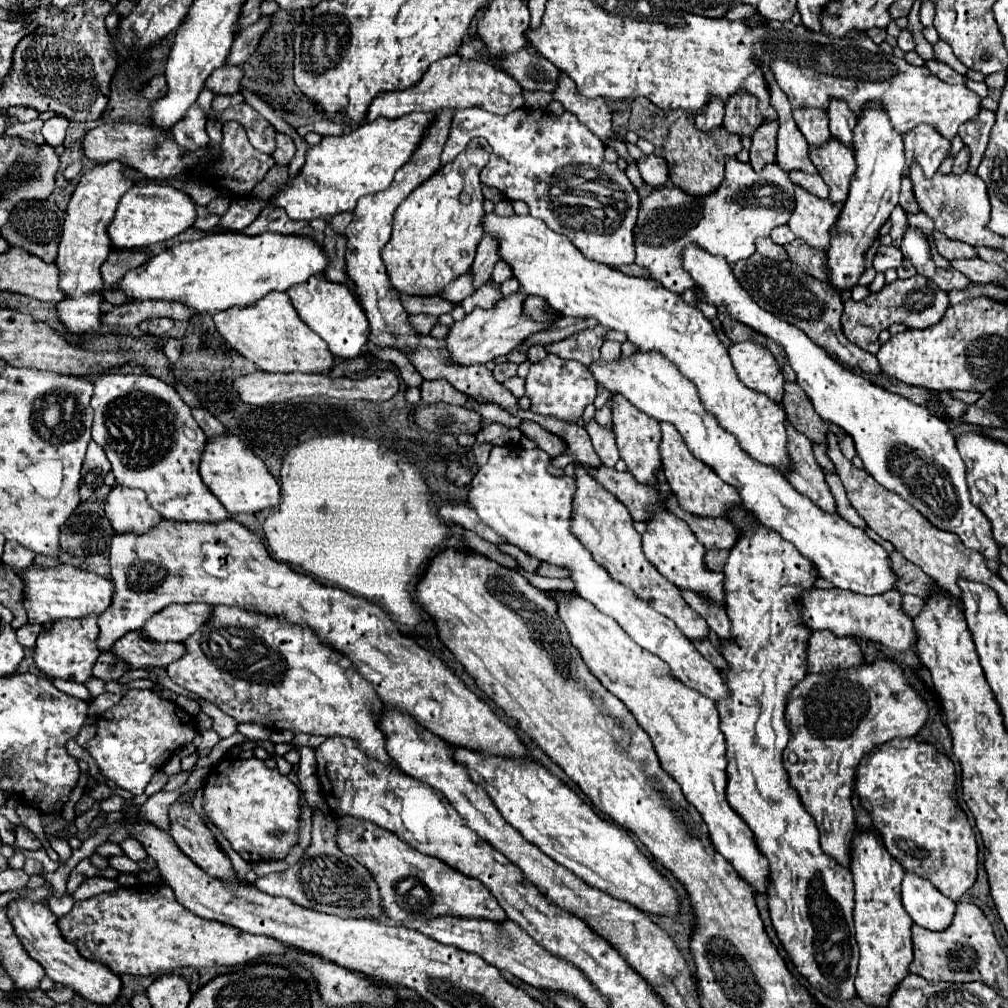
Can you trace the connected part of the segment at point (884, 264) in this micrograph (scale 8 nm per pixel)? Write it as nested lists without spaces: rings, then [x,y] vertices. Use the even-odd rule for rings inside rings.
[[[880,246],[874,258],[874,270],[876,272],[886,272],[888,268],[898,268],[902,264],[904,256],[900,248],[896,246]]]

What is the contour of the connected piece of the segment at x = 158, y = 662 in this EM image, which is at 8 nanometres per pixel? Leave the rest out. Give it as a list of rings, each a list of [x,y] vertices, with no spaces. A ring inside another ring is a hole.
[[[132,630],[114,642],[112,652],[128,662],[132,668],[146,668],[146,666],[168,666],[170,662],[182,658],[186,652],[186,644],[182,642],[150,642],[142,636],[140,630]]]

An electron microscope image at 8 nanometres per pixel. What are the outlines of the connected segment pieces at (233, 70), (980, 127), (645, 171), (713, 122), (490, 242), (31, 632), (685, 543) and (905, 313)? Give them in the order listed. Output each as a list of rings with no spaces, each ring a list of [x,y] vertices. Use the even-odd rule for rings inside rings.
[[[224,66],[224,68],[214,70],[208,76],[206,88],[212,90],[214,94],[234,94],[240,90],[240,78],[242,78],[242,68]]]
[[[982,108],[974,116],[974,120],[962,124],[958,130],[958,136],[962,138],[964,146],[970,150],[970,164],[968,164],[970,174],[976,174],[976,170],[984,158],[992,126],[994,126],[994,112]]]
[[[656,154],[642,156],[638,162],[640,174],[646,184],[650,186],[664,186],[668,182],[668,166],[664,158],[658,158]]]
[[[710,100],[702,114],[696,114],[696,126],[702,132],[710,132],[712,128],[720,128],[724,118],[724,106],[720,100]]]
[[[486,234],[478,246],[478,252],[476,252],[476,258],[474,258],[474,264],[472,264],[472,274],[474,274],[474,286],[480,286],[484,282],[488,282],[496,262],[500,260],[500,254],[498,254],[498,240],[492,238],[490,234]]]
[[[26,622],[24,626],[20,626],[20,628],[16,630],[18,642],[20,642],[24,648],[32,648],[34,642],[36,642],[36,638],[38,638],[38,634],[40,634],[40,630],[42,630],[40,624],[30,624],[30,622]]]
[[[652,508],[650,512],[652,516],[648,520],[648,528],[642,534],[642,548],[644,548],[646,558],[654,564],[654,568],[666,580],[676,584],[680,590],[702,594],[702,598],[708,598],[714,604],[724,606],[724,574],[706,570],[706,562],[704,562],[706,548],[696,540],[696,536],[690,532],[686,522],[666,512],[664,508]]]
[[[912,276],[908,280],[896,280],[892,284],[886,284],[878,294],[872,294],[870,298],[864,298],[860,302],[846,300],[844,302],[844,314],[842,314],[842,328],[844,334],[850,342],[856,346],[876,354],[880,344],[878,344],[878,334],[884,328],[890,328],[894,322],[904,322],[908,328],[926,328],[936,324],[942,314],[948,308],[948,294],[942,292],[934,282],[930,282],[924,276]],[[866,312],[870,316],[866,316]]]

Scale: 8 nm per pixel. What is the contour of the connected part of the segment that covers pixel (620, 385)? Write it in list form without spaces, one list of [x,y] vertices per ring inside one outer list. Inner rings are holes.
[[[636,352],[626,360],[604,362],[600,358],[590,366],[590,370],[598,384],[620,392],[648,416],[676,424],[690,452],[698,460],[706,462],[724,482],[738,490],[742,504],[758,518],[758,522],[792,542],[798,552],[812,562],[820,578],[832,582],[836,588],[866,596],[884,594],[886,590],[896,588],[898,574],[894,574],[890,566],[890,554],[870,536],[866,536],[866,532],[850,526],[842,516],[822,512],[810,498],[798,494],[782,474],[746,456],[736,438],[722,430],[718,422],[702,408],[694,384],[688,382],[664,356],[656,352]]]

